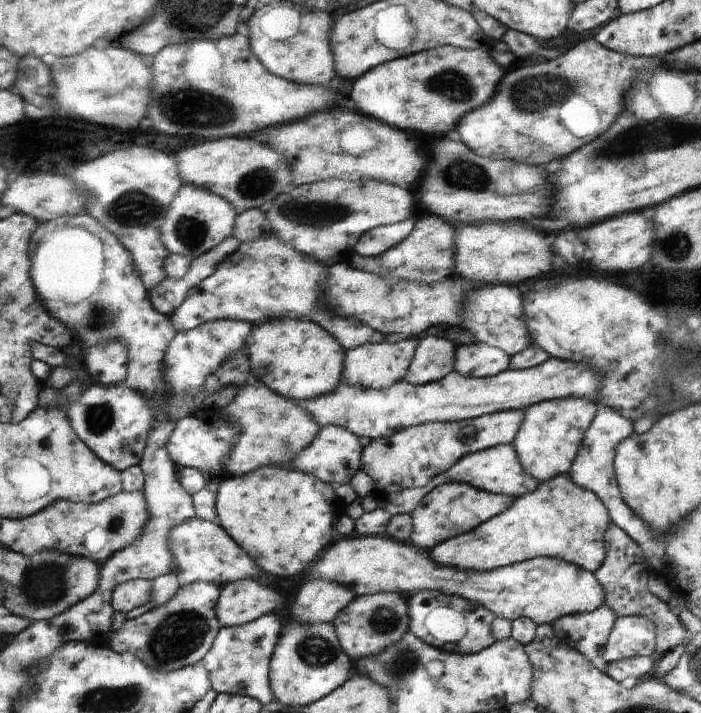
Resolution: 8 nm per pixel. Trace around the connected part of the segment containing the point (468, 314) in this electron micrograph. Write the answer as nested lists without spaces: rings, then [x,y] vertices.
[[[506,285],[484,286],[470,289],[464,301],[463,327],[470,330],[480,343],[507,351],[511,356],[522,353],[533,345],[531,332],[528,331],[527,312],[519,288]]]

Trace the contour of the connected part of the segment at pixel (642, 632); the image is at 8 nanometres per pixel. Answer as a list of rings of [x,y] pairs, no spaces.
[[[638,615],[618,617],[615,628],[607,638],[606,652],[600,665],[634,656],[655,657],[657,640],[652,619]]]

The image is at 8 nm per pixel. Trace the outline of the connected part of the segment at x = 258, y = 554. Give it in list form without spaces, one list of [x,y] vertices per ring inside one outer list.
[[[261,466],[242,476],[226,476],[219,480],[215,495],[216,520],[224,530],[244,547],[262,570],[282,578],[300,574],[320,556],[320,552],[332,542],[334,518],[346,508],[335,493],[335,486],[304,471],[275,466]]]

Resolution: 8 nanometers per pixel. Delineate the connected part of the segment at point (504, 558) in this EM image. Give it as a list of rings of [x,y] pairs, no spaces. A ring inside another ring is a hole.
[[[570,473],[543,482],[534,493],[515,499],[510,510],[431,549],[432,562],[476,572],[496,570],[536,557],[559,558],[592,572],[603,565],[607,556],[606,532],[611,526],[610,512],[599,495],[579,486]]]

